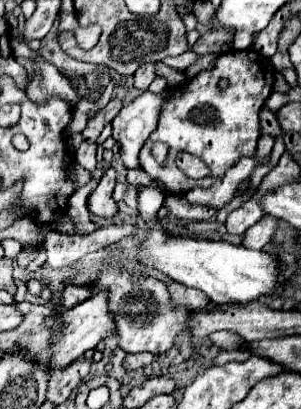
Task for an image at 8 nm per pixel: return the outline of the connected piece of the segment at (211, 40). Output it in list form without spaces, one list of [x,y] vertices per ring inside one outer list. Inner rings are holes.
[[[208,31],[208,33],[202,35],[200,41],[194,45],[194,51],[196,51],[198,55],[224,51],[224,43],[230,41],[230,39],[232,39],[232,35],[228,35],[226,31]]]

